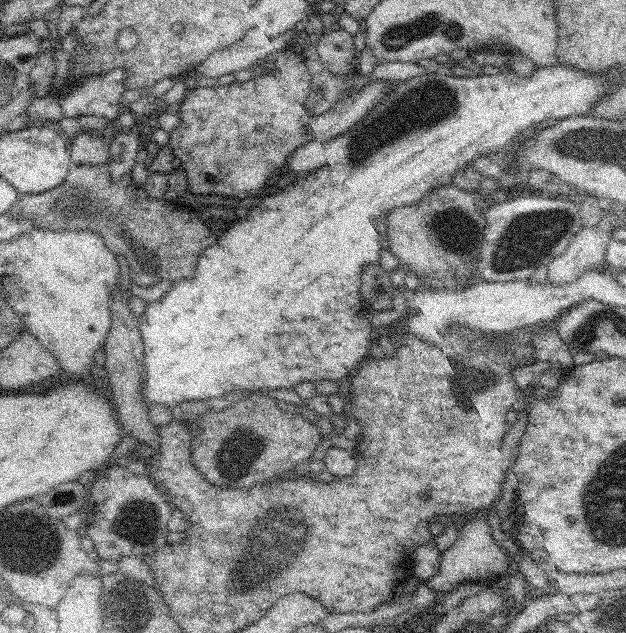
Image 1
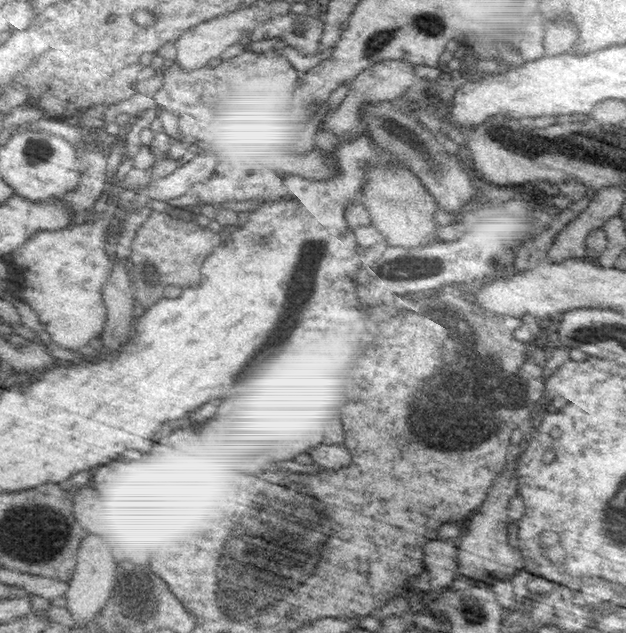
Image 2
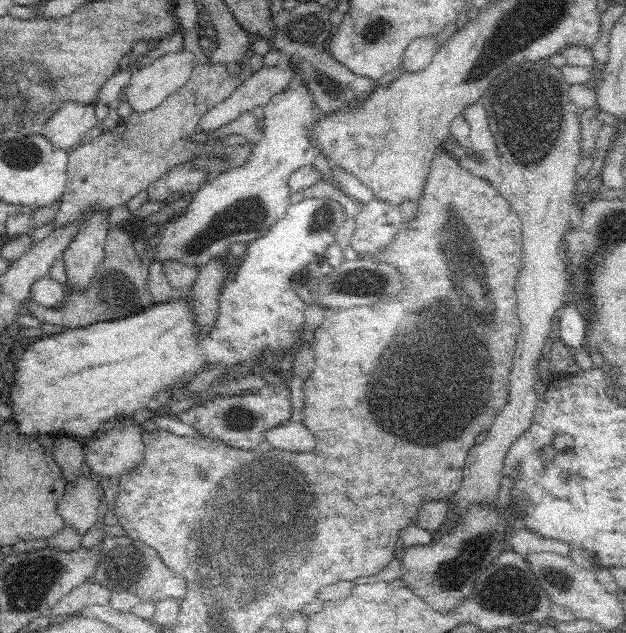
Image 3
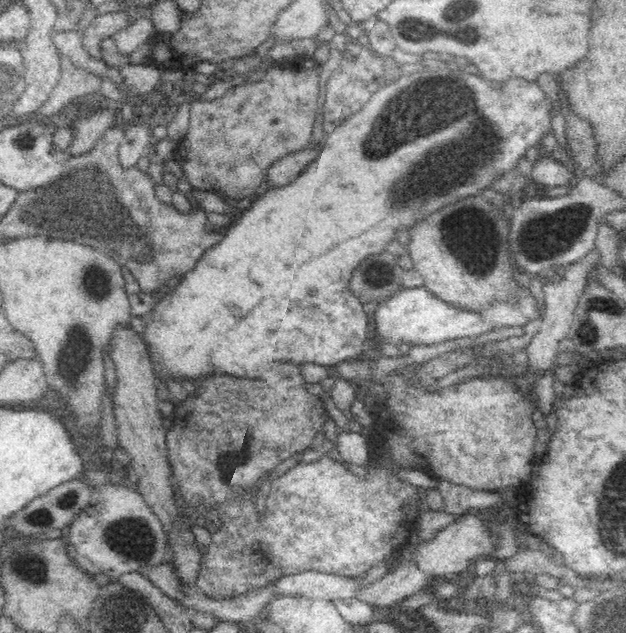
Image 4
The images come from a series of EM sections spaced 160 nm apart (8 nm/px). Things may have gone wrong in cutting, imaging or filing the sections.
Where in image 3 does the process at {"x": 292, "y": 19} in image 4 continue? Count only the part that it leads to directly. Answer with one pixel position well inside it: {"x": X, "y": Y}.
{"x": 149, "y": 87}

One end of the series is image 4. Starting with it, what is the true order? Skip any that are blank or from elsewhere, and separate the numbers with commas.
4, 1, 2, 3

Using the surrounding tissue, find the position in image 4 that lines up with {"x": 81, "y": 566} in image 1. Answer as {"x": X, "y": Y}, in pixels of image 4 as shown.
{"x": 73, "y": 567}

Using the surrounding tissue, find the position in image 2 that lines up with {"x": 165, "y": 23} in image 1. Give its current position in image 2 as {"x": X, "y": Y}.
{"x": 147, "y": 5}

